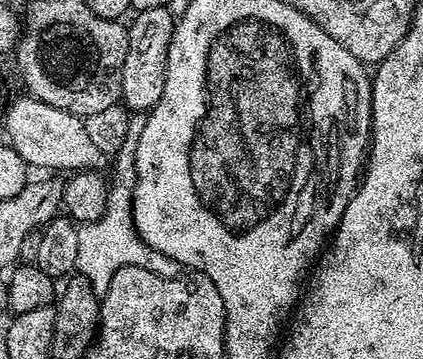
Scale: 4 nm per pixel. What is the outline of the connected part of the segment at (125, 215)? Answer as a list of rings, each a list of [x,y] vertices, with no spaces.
[[[133,112],[130,116],[127,136],[121,148],[116,152],[118,168],[114,171],[114,179],[109,184],[110,200],[104,209],[104,217],[100,221],[83,223],[79,226],[80,257],[78,258],[77,274],[90,283],[90,287],[99,297],[108,289],[112,277],[116,277],[116,269],[124,269],[124,265],[140,265],[140,269],[152,269],[152,273],[160,273],[162,277],[179,274],[180,265],[172,257],[152,249],[138,236],[134,228],[134,194],[136,177],[136,147],[144,125],[147,124],[145,112]]]

